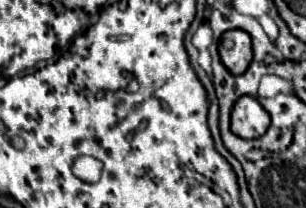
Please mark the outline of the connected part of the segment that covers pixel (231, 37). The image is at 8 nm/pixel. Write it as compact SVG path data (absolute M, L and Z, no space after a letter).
M234 29L234 31L226 31L220 37L218 43L218 53L222 57L222 63L226 65L226 69L234 75L242 75L248 65L252 63L252 41L250 35L246 31Z

